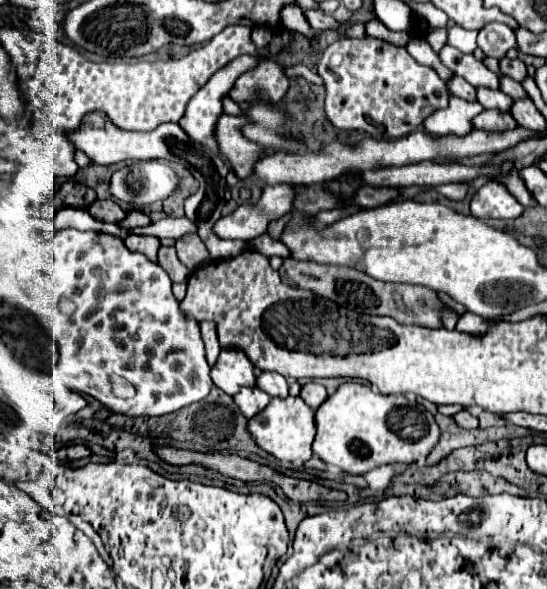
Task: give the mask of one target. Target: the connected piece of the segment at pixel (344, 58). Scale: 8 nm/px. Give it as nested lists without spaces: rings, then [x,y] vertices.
[[[345,38],[333,42],[321,56],[317,74],[325,80],[325,110],[333,126],[341,130],[363,130],[377,138],[403,138],[417,130],[423,120],[449,102],[447,84],[437,76],[435,70],[419,64],[405,48],[389,44],[377,38]]]

